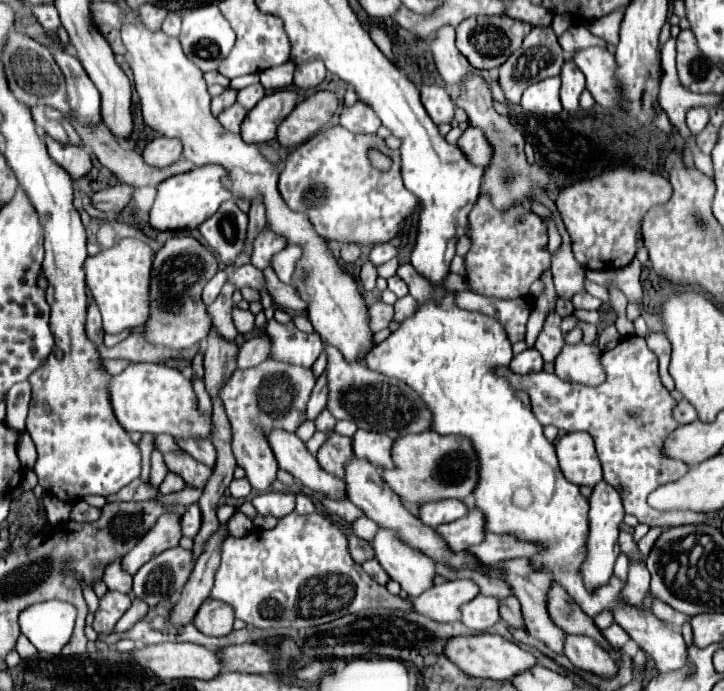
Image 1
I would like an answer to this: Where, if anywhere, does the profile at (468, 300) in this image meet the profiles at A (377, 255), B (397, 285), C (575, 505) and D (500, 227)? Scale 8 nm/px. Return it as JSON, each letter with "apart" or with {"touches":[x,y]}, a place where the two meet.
{"A":"apart","B":"apart","C":{"touches":[483,314]},"D":{"touches":[497,298]}}

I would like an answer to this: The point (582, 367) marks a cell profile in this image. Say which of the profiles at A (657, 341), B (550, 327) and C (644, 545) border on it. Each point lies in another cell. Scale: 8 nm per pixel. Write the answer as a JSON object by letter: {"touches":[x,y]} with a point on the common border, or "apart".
{"A":"apart","B":{"touches":[561,351]},"C":"apart"}

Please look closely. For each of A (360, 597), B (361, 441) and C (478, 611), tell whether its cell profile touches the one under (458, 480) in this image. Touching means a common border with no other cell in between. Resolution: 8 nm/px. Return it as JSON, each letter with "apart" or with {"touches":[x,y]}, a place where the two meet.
{"A":"apart","B":{"touches":[391,458]},"C":"apart"}

